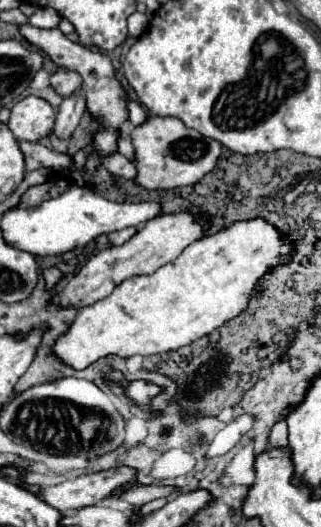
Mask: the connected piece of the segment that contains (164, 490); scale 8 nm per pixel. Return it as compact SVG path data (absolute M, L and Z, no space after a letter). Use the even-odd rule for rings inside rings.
M151 484L151 486L133 486L129 490L125 490L119 498L133 504L133 506L143 506L155 498L161 498L161 496L171 496L175 494L177 488L173 486L157 486L157 484Z

